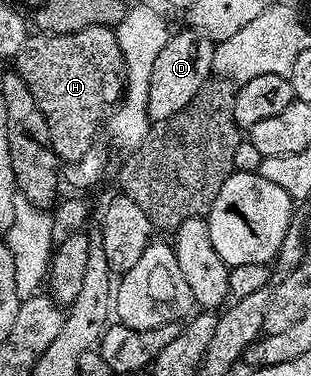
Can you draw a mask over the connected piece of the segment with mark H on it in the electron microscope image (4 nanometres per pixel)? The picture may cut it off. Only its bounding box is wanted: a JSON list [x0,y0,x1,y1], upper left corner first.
[17,25,126,163]

